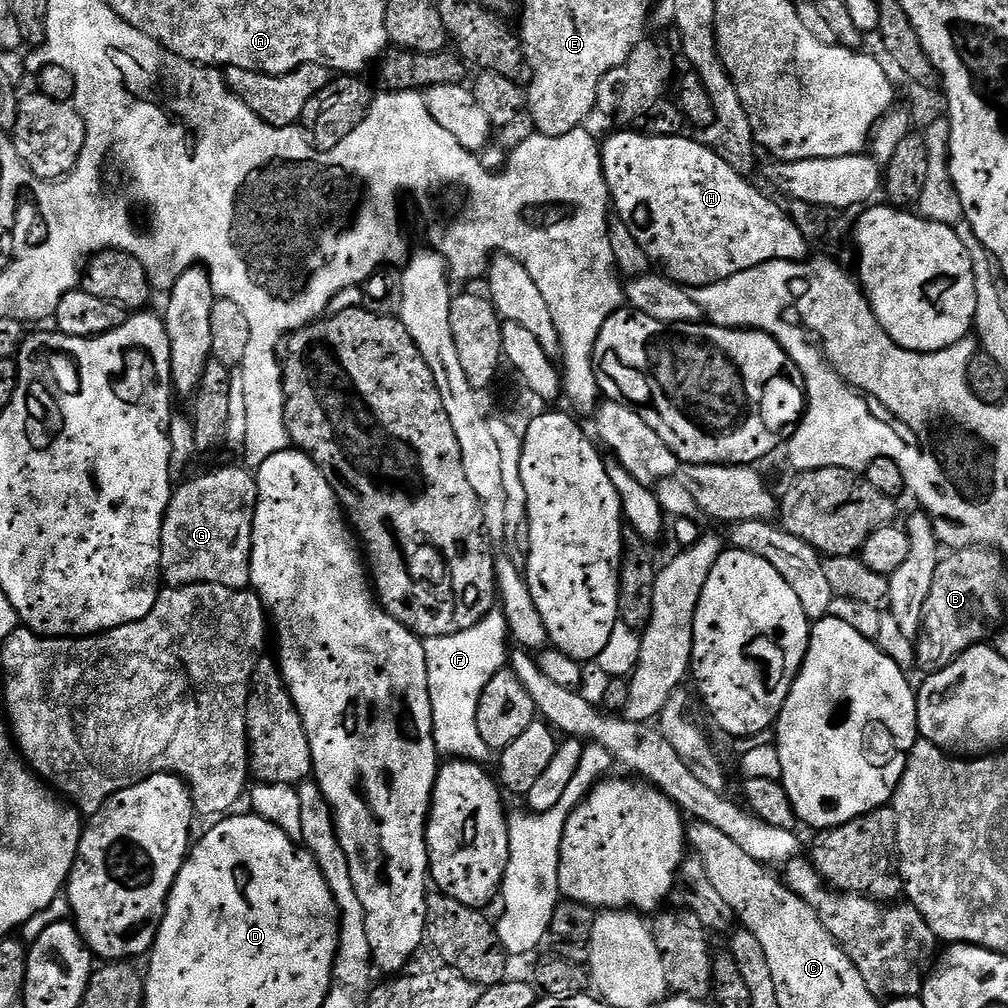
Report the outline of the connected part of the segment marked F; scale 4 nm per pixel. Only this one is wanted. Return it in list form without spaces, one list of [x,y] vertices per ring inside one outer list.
[[[500,610],[489,612],[485,620],[470,626],[470,630],[449,636],[429,636],[424,640],[434,726],[432,737],[437,753],[444,755],[445,752],[445,757],[457,760],[487,761],[490,749],[486,742],[482,742],[482,734],[478,732],[478,702],[490,678],[505,667],[510,652],[508,644],[508,620]]]

